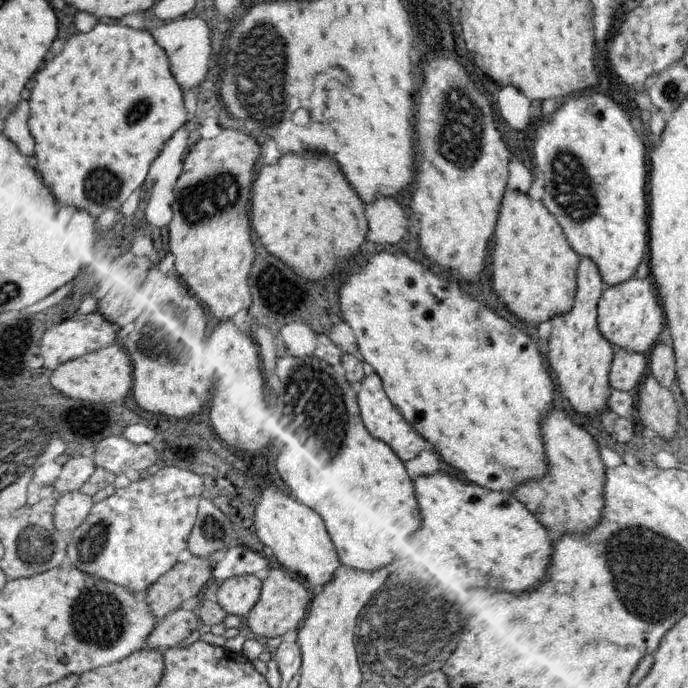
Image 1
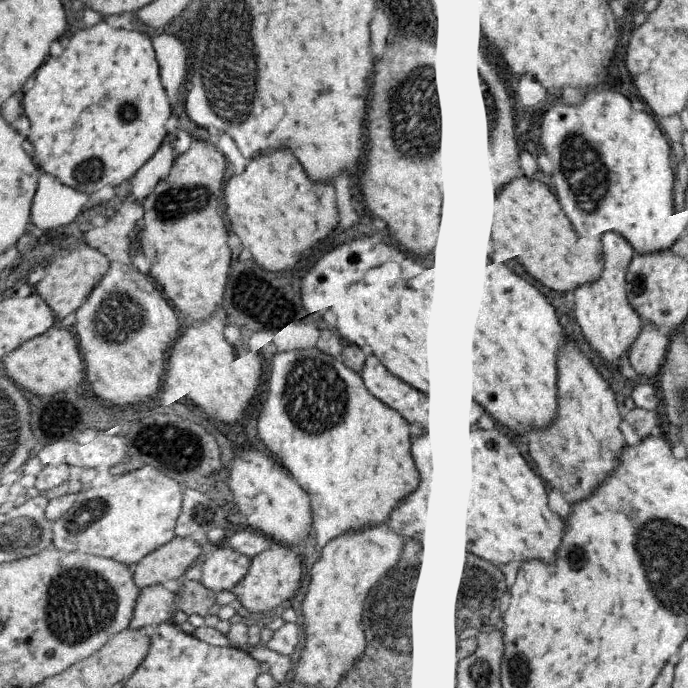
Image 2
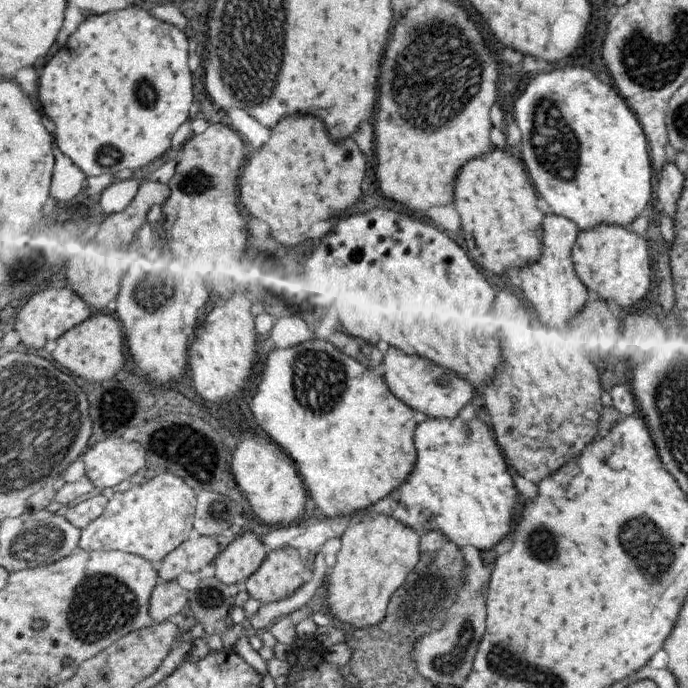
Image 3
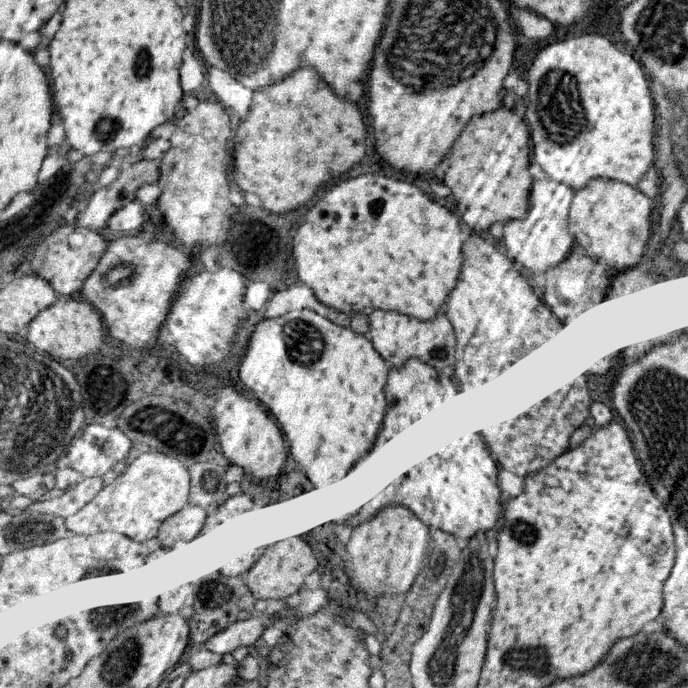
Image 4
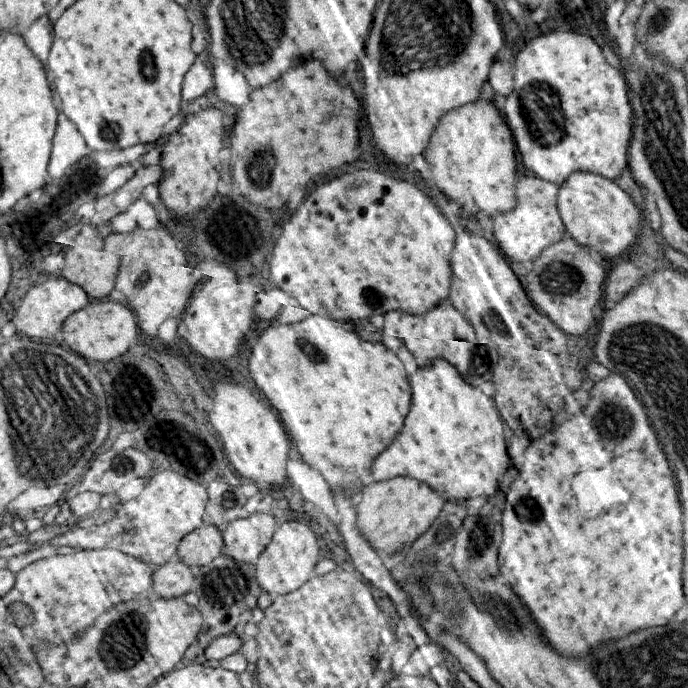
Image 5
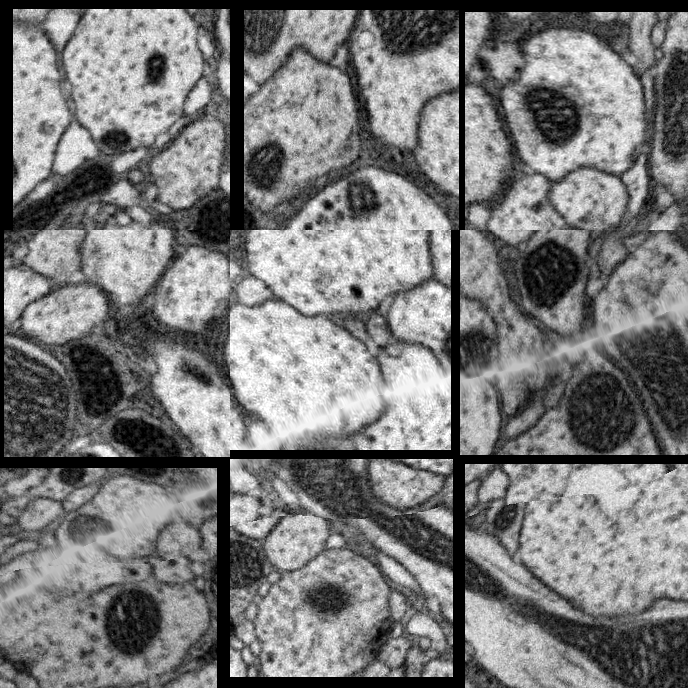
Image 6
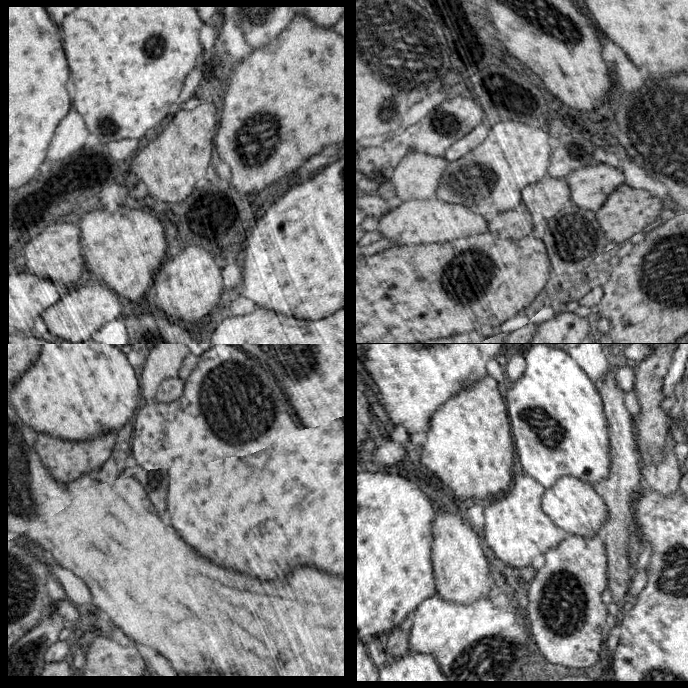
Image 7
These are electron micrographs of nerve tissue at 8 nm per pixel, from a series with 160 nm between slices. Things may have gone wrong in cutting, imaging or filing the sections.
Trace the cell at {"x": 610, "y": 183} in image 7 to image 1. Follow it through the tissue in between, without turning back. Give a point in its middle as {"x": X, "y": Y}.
{"x": 240, "y": 595}

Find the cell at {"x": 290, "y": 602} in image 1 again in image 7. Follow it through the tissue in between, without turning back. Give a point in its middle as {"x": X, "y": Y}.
{"x": 630, "y": 210}

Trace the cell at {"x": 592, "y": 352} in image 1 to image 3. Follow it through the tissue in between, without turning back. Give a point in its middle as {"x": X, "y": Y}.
{"x": 551, "y": 286}

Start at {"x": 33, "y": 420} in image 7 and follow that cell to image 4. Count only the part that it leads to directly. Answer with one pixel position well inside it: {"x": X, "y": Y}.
{"x": 449, "y": 478}

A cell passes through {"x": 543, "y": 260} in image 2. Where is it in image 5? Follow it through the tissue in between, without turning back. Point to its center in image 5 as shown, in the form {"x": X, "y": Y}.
{"x": 473, "y": 161}

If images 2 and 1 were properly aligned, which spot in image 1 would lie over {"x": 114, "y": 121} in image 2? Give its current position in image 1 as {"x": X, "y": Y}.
{"x": 124, "y": 111}

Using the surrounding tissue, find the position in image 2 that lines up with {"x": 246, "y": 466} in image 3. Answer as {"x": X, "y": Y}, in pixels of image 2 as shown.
{"x": 238, "y": 460}

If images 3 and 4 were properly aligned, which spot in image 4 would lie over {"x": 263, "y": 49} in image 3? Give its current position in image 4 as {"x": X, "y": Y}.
{"x": 254, "y": 32}

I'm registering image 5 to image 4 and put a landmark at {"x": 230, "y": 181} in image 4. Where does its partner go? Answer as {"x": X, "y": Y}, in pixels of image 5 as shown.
{"x": 230, "y": 191}

